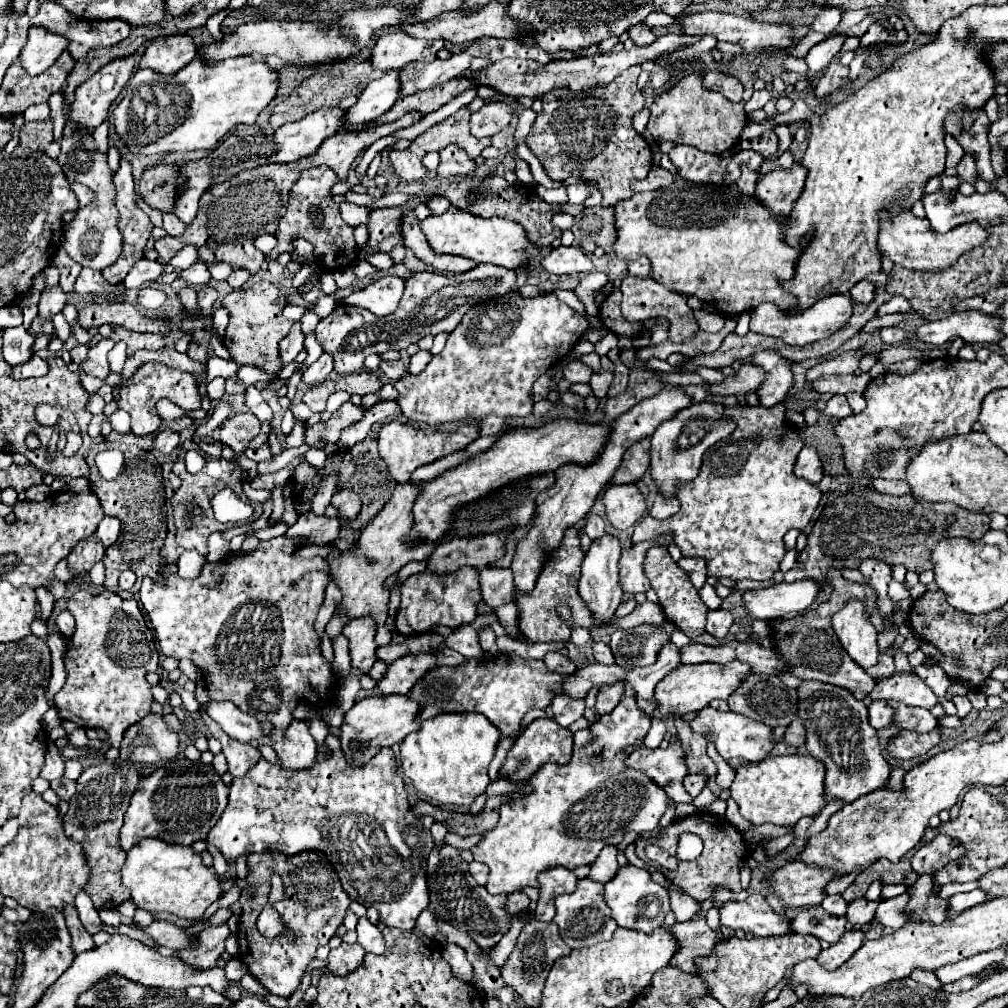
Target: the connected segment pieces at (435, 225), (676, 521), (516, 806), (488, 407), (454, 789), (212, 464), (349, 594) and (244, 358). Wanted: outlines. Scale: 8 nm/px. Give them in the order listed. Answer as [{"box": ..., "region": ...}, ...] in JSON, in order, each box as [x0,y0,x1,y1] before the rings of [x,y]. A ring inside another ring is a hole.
[{"box":[421,211,539,269],"region":[[[447,211],[439,217],[429,215],[425,221],[421,221],[421,231],[425,233],[433,251],[467,257],[475,263],[493,263],[505,269],[517,269],[525,265],[525,259],[539,255],[539,247],[527,239],[525,229],[519,223],[501,217],[481,219],[465,211]]]},{"box":[633,403,823,581],"region":[[[777,403],[771,409],[737,405],[727,407],[725,413],[729,421],[733,419],[737,429],[727,439],[721,439],[705,453],[699,477],[693,483],[685,483],[681,491],[677,491],[677,499],[681,501],[679,513],[663,521],[647,515],[637,523],[633,543],[653,541],[663,533],[673,531],[675,545],[681,549],[681,553],[685,557],[703,557],[709,563],[709,575],[729,577],[735,581],[771,579],[785,555],[783,535],[789,529],[803,531],[809,525],[823,493],[819,491],[817,485],[807,483],[805,479],[799,479],[793,473],[793,465],[803,447],[803,441],[799,437],[799,429],[787,423],[783,403]]]},{"box":[471,697,667,895],"region":[[[623,697],[609,715],[599,717],[591,725],[595,741],[585,747],[575,745],[573,759],[567,765],[547,763],[545,767],[541,767],[541,771],[537,771],[533,781],[529,779],[529,783],[517,783],[533,785],[535,791],[531,795],[513,793],[513,807],[501,807],[501,819],[497,827],[489,833],[483,833],[481,841],[471,847],[475,861],[481,861],[489,867],[489,879],[485,883],[485,889],[491,895],[509,895],[525,887],[539,887],[537,873],[557,865],[567,865],[571,869],[579,865],[591,865],[605,845],[619,845],[627,831],[645,833],[657,827],[661,815],[665,813],[667,795],[657,785],[653,785],[653,781],[645,779],[645,775],[627,769],[627,753],[623,753],[623,747],[633,745],[637,739],[641,739],[641,733],[647,733],[649,727],[651,717],[647,717],[637,707],[635,699]]]},{"box":[395,289,589,435],"region":[[[517,289],[477,303],[465,313],[461,323],[449,333],[445,349],[439,355],[433,355],[429,365],[421,375],[403,375],[395,381],[399,397],[395,399],[401,407],[405,419],[423,421],[427,425],[439,423],[463,423],[465,417],[471,417],[481,427],[481,435],[497,435],[505,427],[507,417],[525,417],[533,411],[531,387],[533,383],[555,363],[559,363],[583,337],[589,323],[565,303],[561,303],[553,293],[539,295],[535,299],[525,299]]]},{"box":[401,715,501,807],"region":[[[437,715],[421,725],[421,731],[407,735],[401,743],[403,773],[417,791],[441,805],[469,807],[489,785],[489,763],[501,733],[483,715]]]},{"box":[171,441,263,555],"region":[[[185,441],[185,443],[181,445],[179,457],[177,457],[175,465],[173,465],[173,473],[183,481],[183,485],[175,491],[173,501],[171,501],[171,505],[173,505],[173,517],[175,517],[175,525],[177,525],[175,537],[177,537],[177,543],[179,543],[183,549],[187,549],[187,551],[193,549],[193,551],[199,551],[201,555],[207,555],[207,537],[209,537],[213,531],[223,531],[223,529],[229,527],[229,525],[219,523],[219,521],[213,517],[213,511],[211,511],[209,501],[211,501],[211,497],[213,497],[215,493],[219,493],[221,489],[229,487],[229,489],[233,489],[233,493],[235,493],[241,501],[251,503],[251,505],[255,507],[255,513],[251,515],[249,521],[255,521],[255,519],[261,517],[263,505],[261,505],[261,503],[253,503],[253,501],[249,501],[249,499],[245,497],[245,493],[243,493],[243,471],[241,471],[241,467],[237,465],[237,461],[227,461],[227,459],[223,459],[223,457],[221,457],[221,459],[215,459],[215,457],[209,457],[209,455],[203,453],[203,457],[205,457],[205,461],[207,461],[205,467],[203,467],[199,473],[195,473],[195,475],[187,473],[187,469],[185,469],[185,453],[187,453],[189,449],[199,451],[199,447],[197,447],[193,441]]]},{"box":[329,485,451,645],"region":[[[397,485],[391,501],[375,515],[375,519],[361,531],[359,543],[353,545],[347,553],[339,555],[337,559],[333,559],[329,563],[331,567],[331,577],[333,581],[339,585],[339,589],[343,591],[343,599],[341,605],[345,609],[345,613],[349,617],[363,617],[363,615],[371,615],[379,627],[379,645],[387,645],[391,641],[391,633],[385,629],[385,619],[387,619],[387,603],[389,603],[389,591],[383,587],[385,579],[389,575],[393,575],[395,571],[399,571],[405,563],[409,561],[423,561],[427,559],[433,549],[443,543],[449,541],[451,537],[443,537],[437,543],[417,543],[413,547],[409,547],[405,543],[411,527],[413,527],[413,513],[411,507],[415,503],[417,493],[421,491],[421,485]],[[373,559],[373,561],[367,561]]]},{"box":[223,281,293,391],"region":[[[257,281],[245,289],[233,291],[223,299],[223,305],[229,309],[229,325],[225,329],[223,345],[229,351],[231,361],[237,363],[237,367],[253,365],[263,369],[271,381],[259,381],[255,387],[261,391],[269,387],[273,381],[277,381],[281,371],[281,359],[279,359],[279,341],[287,337],[293,321],[283,317],[283,307],[289,305],[289,299],[279,291],[277,285],[269,281]]]}]

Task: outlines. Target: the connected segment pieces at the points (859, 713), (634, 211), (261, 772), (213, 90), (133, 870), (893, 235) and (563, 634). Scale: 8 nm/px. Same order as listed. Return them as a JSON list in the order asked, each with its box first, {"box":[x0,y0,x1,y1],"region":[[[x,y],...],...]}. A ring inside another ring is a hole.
[{"box":[799,681,891,803],"region":[[[803,681],[799,687],[799,717],[807,729],[807,751],[827,767],[825,795],[853,803],[869,791],[881,789],[887,783],[891,765],[883,757],[877,731],[867,721],[865,703],[857,703],[849,691],[819,681]]]},{"box":[615,179,813,317],"region":[[[675,179],[669,187],[657,189],[651,193],[637,193],[627,201],[615,205],[617,221],[617,257],[629,261],[639,255],[647,255],[653,271],[657,271],[657,283],[671,291],[699,297],[705,305],[715,307],[717,313],[725,317],[741,315],[743,311],[755,309],[757,305],[771,301],[779,303],[781,309],[795,309],[797,299],[787,293],[781,281],[789,281],[795,275],[797,259],[813,237],[809,231],[799,247],[785,243],[785,227],[789,217],[783,219],[773,215],[765,205],[761,205],[753,195],[741,195],[735,183],[731,185],[709,185],[709,183],[691,183],[685,179]]]},{"box":[207,734,433,931],"region":[[[329,734],[325,742],[332,750],[331,759],[315,763],[309,771],[281,771],[279,765],[259,759],[247,775],[233,779],[229,805],[209,831],[207,843],[215,845],[227,861],[255,851],[291,849],[293,855],[321,851],[339,873],[349,899],[375,907],[385,925],[409,931],[415,927],[419,913],[429,907],[427,857],[433,849],[431,831],[411,811],[405,783],[397,773],[395,755],[389,747],[381,747],[367,765],[349,767],[339,739]],[[347,817],[349,837],[339,835],[335,849],[331,831]]]},{"box":[113,57,277,155],"region":[[[197,57],[177,75],[159,75],[149,69],[137,69],[125,87],[123,101],[113,111],[113,125],[125,149],[133,155],[165,155],[171,151],[183,153],[195,149],[213,149],[235,125],[255,123],[259,113],[275,97],[277,87],[277,73],[265,61],[253,61],[251,57],[223,59],[213,65]]]},{"box":[123,839,223,919],"region":[[[141,839],[127,853],[123,867],[123,885],[131,889],[131,901],[151,913],[173,913],[185,919],[199,919],[205,909],[223,897],[219,875],[203,865],[201,853],[193,847],[165,843],[163,839]]]},{"box":[877,211,987,271],"region":[[[887,211],[883,215],[879,215],[879,241],[877,241],[877,249],[881,253],[881,257],[891,259],[895,265],[907,267],[907,269],[917,269],[917,271],[943,271],[945,267],[951,267],[953,259],[957,259],[957,255],[963,255],[965,251],[977,247],[979,243],[985,241],[987,231],[979,225],[979,223],[965,223],[961,227],[955,227],[949,233],[935,233],[931,231],[931,225],[927,219],[919,219],[915,217],[911,211],[903,211],[895,217],[887,215]]]},{"box":[515,527,593,643],"region":[[[569,527],[569,531],[565,531],[561,547],[551,555],[549,563],[543,567],[533,593],[521,595],[521,599],[515,599],[517,609],[519,609],[519,629],[529,641],[533,641],[533,643],[537,643],[537,641],[569,641],[571,629],[557,615],[557,611],[555,611],[557,603],[567,603],[573,609],[575,625],[585,627],[589,631],[593,629],[593,627],[589,627],[589,611],[585,611],[585,601],[577,595],[577,581],[579,581],[579,569],[581,569],[583,557],[585,555],[579,547],[579,533],[577,533],[577,529]]]}]

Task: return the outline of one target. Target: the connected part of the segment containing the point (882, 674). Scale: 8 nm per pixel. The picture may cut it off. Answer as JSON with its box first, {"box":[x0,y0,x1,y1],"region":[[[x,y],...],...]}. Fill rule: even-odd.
{"box":[867,655,895,681],"region":[[[881,655],[881,657],[879,657],[879,663],[877,663],[875,667],[871,667],[867,673],[869,673],[875,681],[881,681],[881,679],[885,679],[885,677],[891,677],[891,675],[895,673],[893,657],[889,657],[889,655]]]}

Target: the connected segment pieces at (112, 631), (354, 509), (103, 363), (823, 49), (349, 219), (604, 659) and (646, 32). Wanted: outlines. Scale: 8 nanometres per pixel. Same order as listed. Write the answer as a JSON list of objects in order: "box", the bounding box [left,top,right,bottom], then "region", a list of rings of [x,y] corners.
[{"box":[55,589,157,747],"region":[[[81,589],[67,601],[67,609],[75,617],[77,629],[73,637],[67,639],[67,681],[55,695],[55,707],[61,719],[73,721],[83,729],[105,729],[111,745],[119,747],[125,731],[151,713],[153,697],[145,673],[157,671],[153,633],[137,601],[121,599],[113,591],[89,595],[87,589]]]},{"box":[331,489,361,521],"region":[[[341,489],[341,491],[337,491],[337,493],[333,495],[331,503],[333,503],[333,505],[341,511],[341,515],[343,515],[345,519],[349,519],[349,521],[353,521],[353,519],[359,515],[359,511],[361,511],[361,499],[359,499],[359,495],[357,495],[355,491],[351,491],[351,489]]]},{"box":[81,339,113,377],"region":[[[101,339],[95,347],[89,349],[89,357],[81,363],[81,373],[87,373],[87,375],[93,375],[93,377],[107,377],[111,373],[109,369],[109,363],[107,363],[107,353],[113,349],[113,341],[109,339]]]},{"box":[795,35,845,93],"region":[[[835,35],[835,37],[829,37],[829,39],[821,41],[821,43],[817,43],[815,47],[811,47],[811,51],[809,51],[807,57],[805,57],[805,63],[807,63],[807,67],[809,67],[809,71],[807,71],[807,75],[805,75],[801,81],[797,81],[797,85],[795,85],[799,93],[809,91],[811,79],[813,79],[817,73],[821,73],[823,69],[827,69],[829,61],[841,51],[843,41],[845,41],[845,35]]]},{"box":[341,203,369,227],"region":[[[341,203],[341,217],[347,225],[357,227],[357,225],[365,225],[369,219],[369,209],[353,205],[353,203]]]},{"box":[593,643,615,665],"region":[[[595,643],[593,645],[593,657],[595,657],[597,663],[603,663],[603,665],[613,665],[615,663],[611,647],[605,645],[605,643]]]},{"box":[629,23,657,45],"region":[[[639,23],[637,27],[631,27],[629,29],[629,37],[635,41],[635,45],[651,45],[657,37],[653,35],[653,31],[647,27],[647,25],[643,25],[643,23]]]}]

